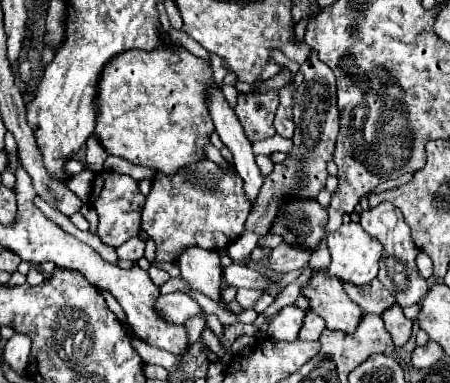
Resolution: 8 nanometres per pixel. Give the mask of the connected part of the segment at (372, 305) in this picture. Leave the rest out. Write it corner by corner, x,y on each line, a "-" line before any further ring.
375,278
373,282
357,288
357,286
345,286
345,292
347,296
361,306
363,312
371,312
371,314
377,314
381,316
385,310
393,308
395,306
395,298
385,290
385,286

